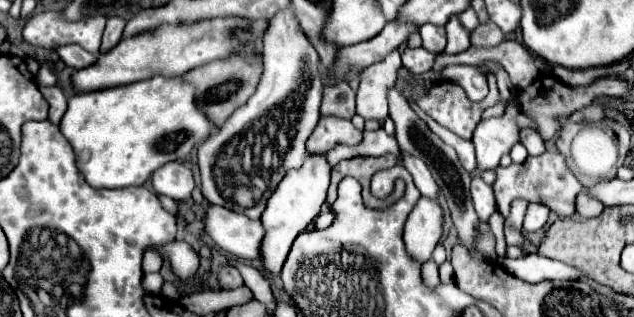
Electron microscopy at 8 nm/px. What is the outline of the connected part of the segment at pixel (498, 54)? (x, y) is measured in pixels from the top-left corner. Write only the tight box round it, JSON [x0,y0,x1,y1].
[433,39,539,89]

